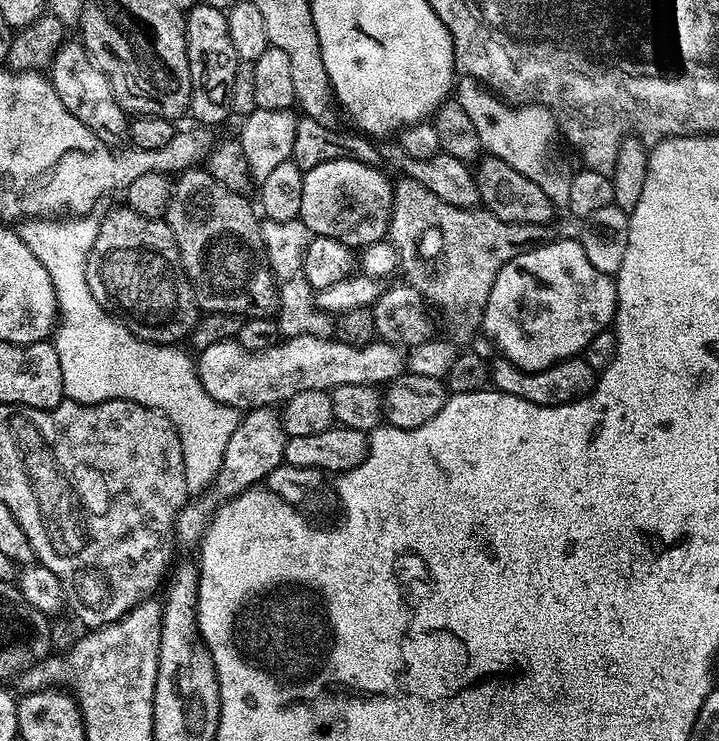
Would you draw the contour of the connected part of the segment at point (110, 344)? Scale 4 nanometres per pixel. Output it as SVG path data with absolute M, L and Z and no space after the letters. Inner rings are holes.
M86 214L81 218L70 218L61 222L55 222L50 218L27 220L18 228L21 239L33 251L34 257L38 258L53 280L56 300L59 304L59 324L54 332L54 343L58 350L58 362L62 362L64 395L67 399L78 401L79 404L101 404L104 400L129 400L153 408L155 412L170 418L182 442L186 486L202 484L207 489L219 472L220 460L226 453L230 434L238 430L241 409L226 406L210 398L210 394L206 394L200 376L196 373L193 357L188 357L183 352L183 347L151 344L149 340L139 340L123 320L113 315L109 309L103 308L98 298L94 298L88 285L88 255L92 253L92 247L100 233L100 222L99 215Z

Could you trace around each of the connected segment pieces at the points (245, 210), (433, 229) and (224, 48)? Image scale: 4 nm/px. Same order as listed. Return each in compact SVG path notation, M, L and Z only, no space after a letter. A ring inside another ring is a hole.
M200 170L181 172L175 177L166 213L184 273L196 292L196 305L205 313L225 312L241 318L268 316L277 307L278 288L258 255L257 209L240 196L244 194L220 185L207 170L196 171Z
M397 179L393 187L387 239L396 248L403 283L420 292L425 305L440 311L453 341L468 340L484 323L486 302L498 270L518 254L545 243L543 225L515 224L487 210L450 206L422 182Z
M196 2L184 17L184 37L192 79L188 112L200 124L220 124L233 115L234 74L241 61L236 56L234 42L230 42L228 17L219 8Z

